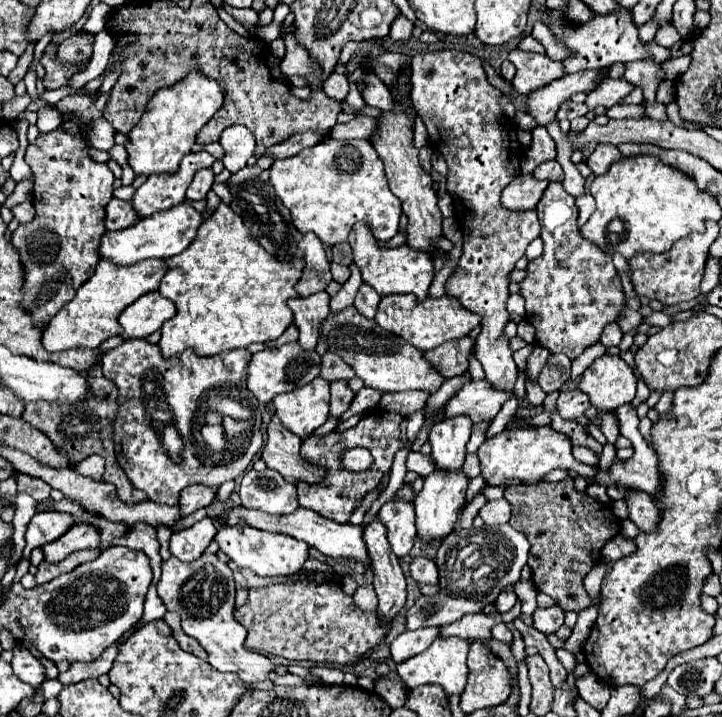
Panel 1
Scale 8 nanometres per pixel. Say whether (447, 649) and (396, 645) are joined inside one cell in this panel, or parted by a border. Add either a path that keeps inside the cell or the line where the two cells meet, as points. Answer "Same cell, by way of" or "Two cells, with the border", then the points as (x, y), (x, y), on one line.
Two cells, with the border (397, 664), (400, 664), (401, 662), (408, 660), (409, 658), (413, 658), (413, 656), (417, 656), (418, 653), (424, 652), (439, 637)

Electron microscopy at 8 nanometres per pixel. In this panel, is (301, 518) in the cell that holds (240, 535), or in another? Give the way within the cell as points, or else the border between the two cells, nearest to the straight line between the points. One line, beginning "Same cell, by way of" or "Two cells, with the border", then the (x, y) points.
Two cells, with the border (224, 522), (231, 526), (247, 525), (267, 532), (288, 534), (293, 536), (293, 538), (297, 538), (297, 540), (306, 542), (310, 547)

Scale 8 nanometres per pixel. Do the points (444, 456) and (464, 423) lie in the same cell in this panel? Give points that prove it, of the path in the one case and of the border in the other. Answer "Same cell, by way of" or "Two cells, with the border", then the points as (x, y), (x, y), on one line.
Same cell, by way of (448, 456)

